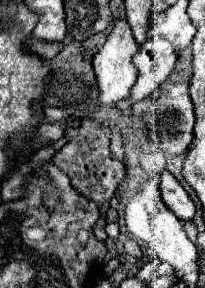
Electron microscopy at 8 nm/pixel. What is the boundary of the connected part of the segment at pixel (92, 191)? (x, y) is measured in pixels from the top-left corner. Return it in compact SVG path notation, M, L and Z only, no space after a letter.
M83 119L81 127L67 127L65 135L69 137L67 145L53 155L53 163L71 179L73 187L77 187L87 199L93 199L99 203L101 217L95 225L95 237L99 241L107 239L105 233L105 213L109 209L109 201L115 195L121 179L125 177L125 165L111 153L109 149L109 129L97 125L95 121Z

